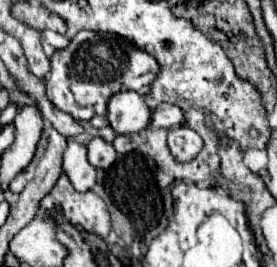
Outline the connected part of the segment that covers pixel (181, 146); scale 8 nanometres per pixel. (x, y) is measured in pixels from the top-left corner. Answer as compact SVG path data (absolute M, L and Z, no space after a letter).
M179 126L179 128L169 130L167 144L169 144L171 154L181 162L193 160L199 154L199 150L203 148L201 136L195 130L191 130L189 126Z

